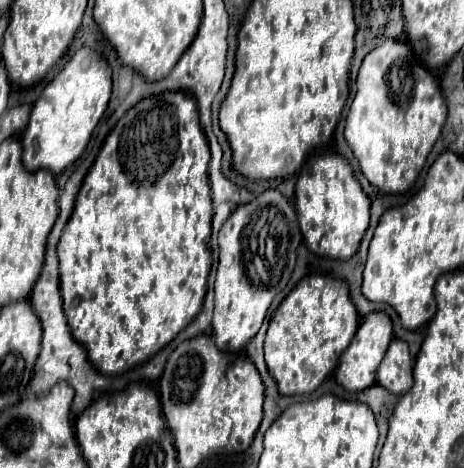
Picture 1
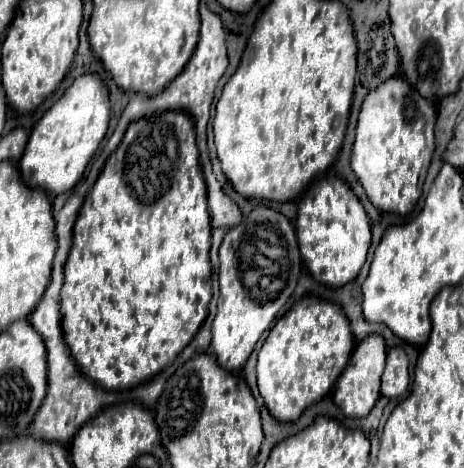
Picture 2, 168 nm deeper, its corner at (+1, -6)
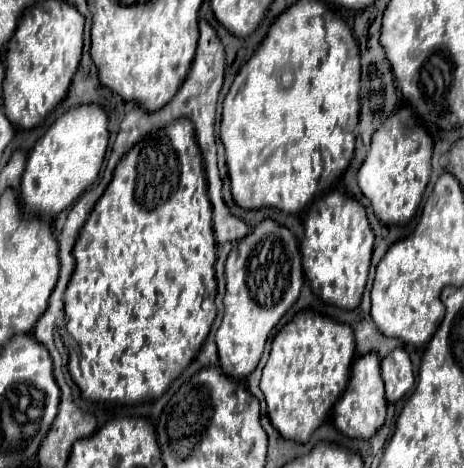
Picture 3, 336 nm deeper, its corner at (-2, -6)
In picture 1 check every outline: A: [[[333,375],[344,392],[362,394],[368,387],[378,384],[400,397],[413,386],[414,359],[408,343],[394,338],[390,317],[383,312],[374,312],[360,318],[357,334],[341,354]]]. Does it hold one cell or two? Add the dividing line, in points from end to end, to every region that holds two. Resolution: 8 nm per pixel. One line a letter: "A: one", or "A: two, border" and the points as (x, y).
A: two, border (393, 337), (376, 369), (376, 383)

